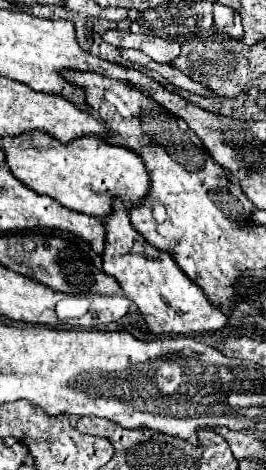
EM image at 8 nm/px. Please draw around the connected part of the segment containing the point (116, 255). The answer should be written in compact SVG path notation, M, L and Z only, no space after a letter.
M115 200L113 214L103 222L107 240L103 250L103 272L115 276L123 294L139 306L153 334L201 334L217 332L229 324L225 312L209 302L205 292L193 284L175 264L171 254L151 246L129 222L129 208L121 200Z

